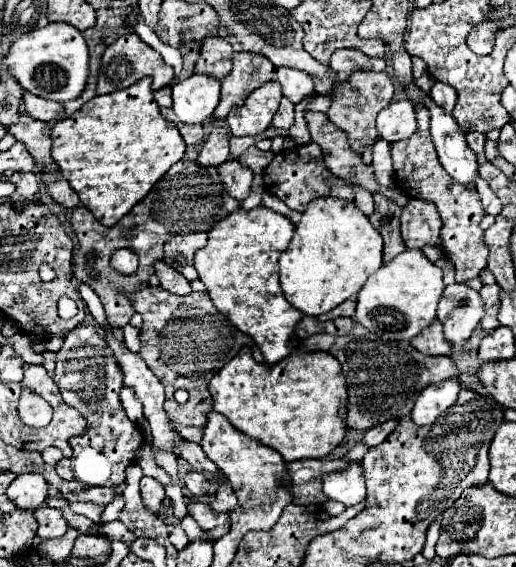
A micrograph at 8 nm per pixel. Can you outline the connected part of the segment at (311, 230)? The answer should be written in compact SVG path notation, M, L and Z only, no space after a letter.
M316 198L296 224L294 238L280 256L280 284L286 300L306 316L320 316L330 312L352 294L356 294L370 274L382 266L382 236L370 224L370 220L354 208L354 204L336 198Z

